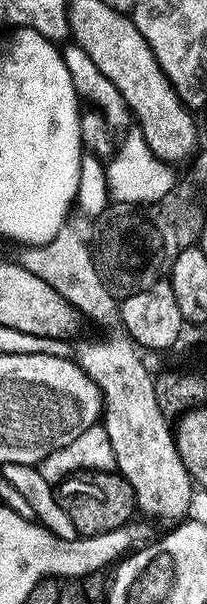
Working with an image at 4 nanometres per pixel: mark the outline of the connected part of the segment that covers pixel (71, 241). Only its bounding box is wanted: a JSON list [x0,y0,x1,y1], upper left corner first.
[21,227,120,325]

